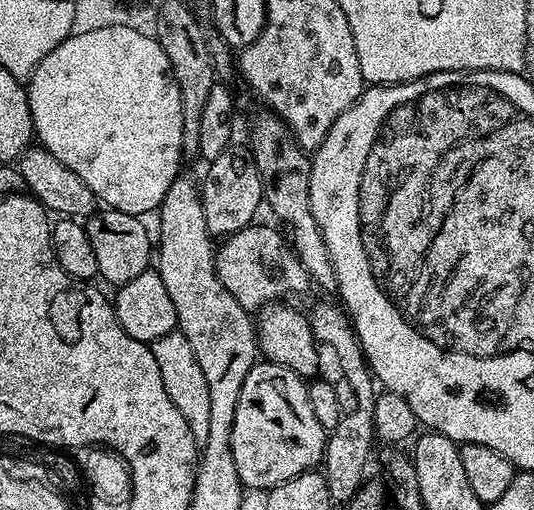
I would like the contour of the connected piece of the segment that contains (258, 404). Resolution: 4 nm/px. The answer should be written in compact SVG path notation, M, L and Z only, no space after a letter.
M259 361L247 373L243 389L239 393L239 405L235 405L235 421L231 425L231 457L235 457L235 469L239 469L242 484L248 487L277 487L283 481L291 481L304 471L312 471L324 460L327 433L315 418L307 394L307 383L302 376L278 363Z

